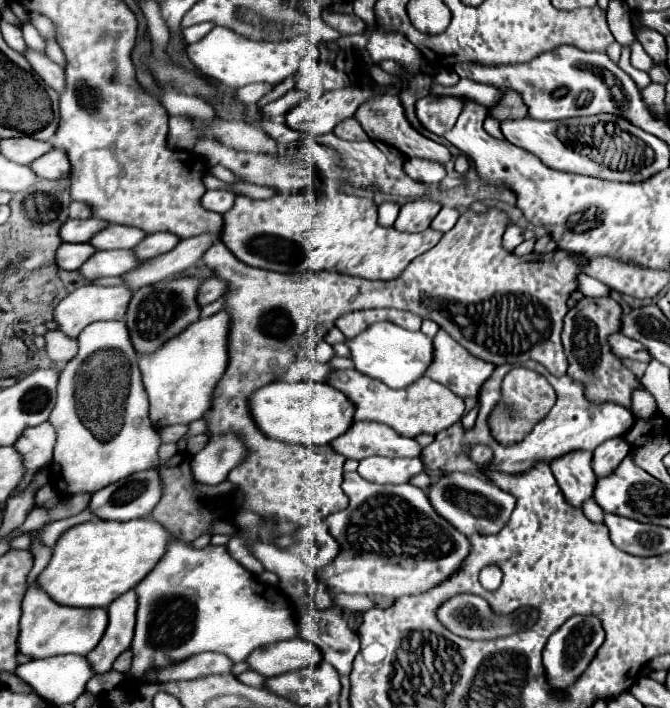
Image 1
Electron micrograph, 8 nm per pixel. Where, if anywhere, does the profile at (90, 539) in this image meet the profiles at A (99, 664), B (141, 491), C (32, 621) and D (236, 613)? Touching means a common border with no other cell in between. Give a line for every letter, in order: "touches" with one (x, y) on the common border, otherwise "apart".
A: touches (118, 596)
B: touches (122, 521)
C: touches (63, 603)
D: touches (155, 565)

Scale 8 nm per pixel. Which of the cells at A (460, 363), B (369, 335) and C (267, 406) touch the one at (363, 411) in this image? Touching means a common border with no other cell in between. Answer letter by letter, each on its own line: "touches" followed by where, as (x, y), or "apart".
A: touches (444, 385)
B: touches (384, 382)
C: touches (345, 394)

